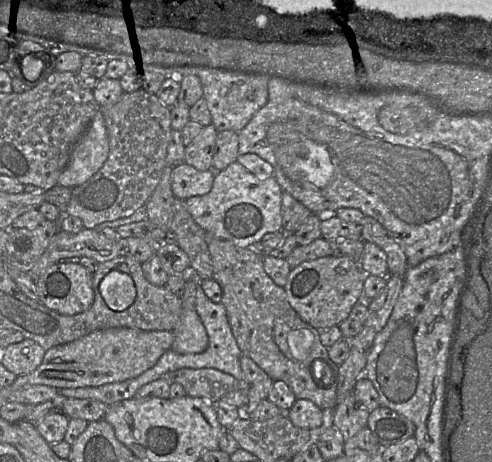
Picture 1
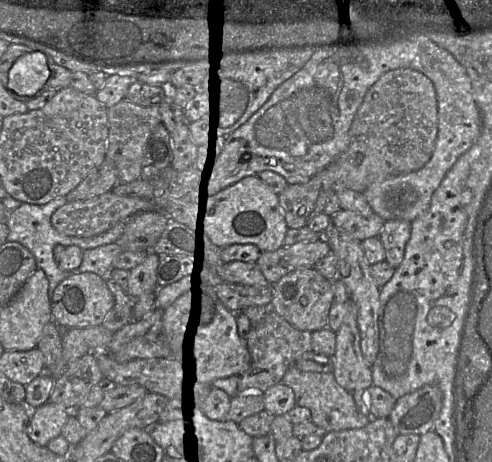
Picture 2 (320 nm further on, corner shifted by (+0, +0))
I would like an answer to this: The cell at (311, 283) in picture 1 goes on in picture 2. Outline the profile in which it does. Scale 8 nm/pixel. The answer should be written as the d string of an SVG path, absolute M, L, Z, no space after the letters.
M314 267L299 268L283 276L273 286L271 309L295 328L315 332L328 327L328 316L334 302L332 282Z

